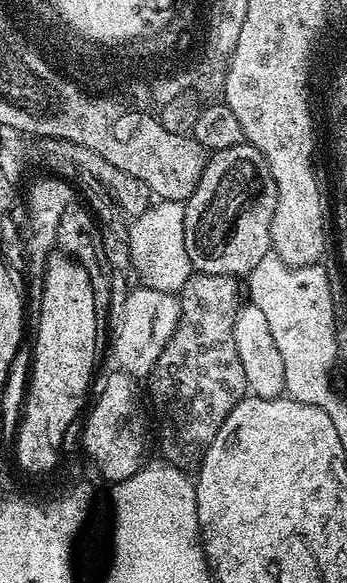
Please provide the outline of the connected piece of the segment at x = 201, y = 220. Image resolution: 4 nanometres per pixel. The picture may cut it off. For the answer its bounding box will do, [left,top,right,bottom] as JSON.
[183,142,277,277]

